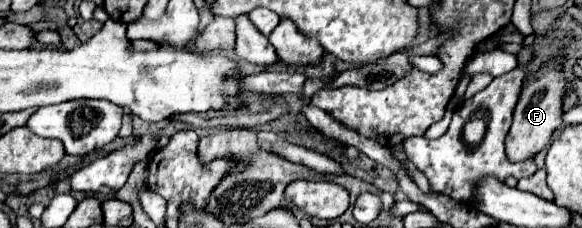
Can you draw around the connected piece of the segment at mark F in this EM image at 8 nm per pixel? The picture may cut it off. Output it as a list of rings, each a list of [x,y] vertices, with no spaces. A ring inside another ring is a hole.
[[[560,58],[544,64],[522,88],[520,100],[514,110],[514,122],[506,136],[506,156],[510,162],[524,162],[534,158],[544,146],[550,144],[556,128],[562,126],[562,96],[566,90],[564,74],[560,72]]]

